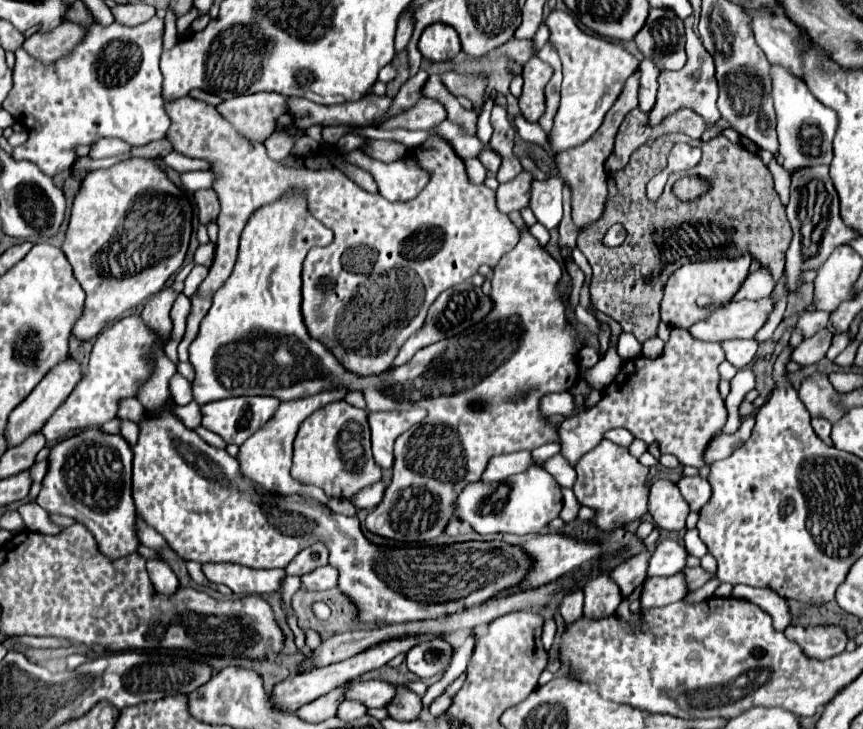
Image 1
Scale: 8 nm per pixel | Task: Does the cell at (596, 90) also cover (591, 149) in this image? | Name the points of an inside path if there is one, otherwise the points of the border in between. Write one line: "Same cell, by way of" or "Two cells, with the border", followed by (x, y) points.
Two cells, with the border (557, 153), (583, 144), (600, 129), (606, 114), (609, 113), (610, 108), (620, 97), (626, 80), (629, 80), (630, 76), (633, 76), (637, 71)

